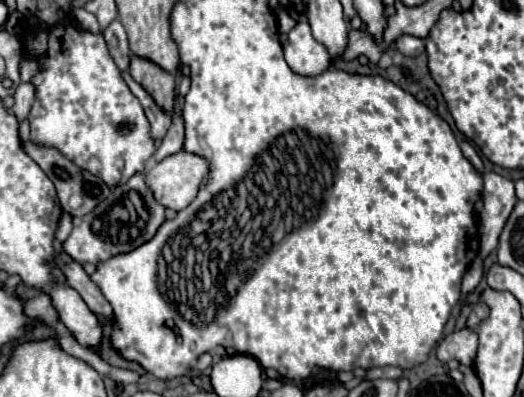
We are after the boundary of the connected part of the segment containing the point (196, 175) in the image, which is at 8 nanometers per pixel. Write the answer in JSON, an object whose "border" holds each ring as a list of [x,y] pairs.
{"border":[[[181,151],[165,157],[151,171],[147,171],[145,183],[149,185],[153,197],[157,197],[157,203],[173,211],[181,211],[195,199],[205,175],[205,159]]]}

